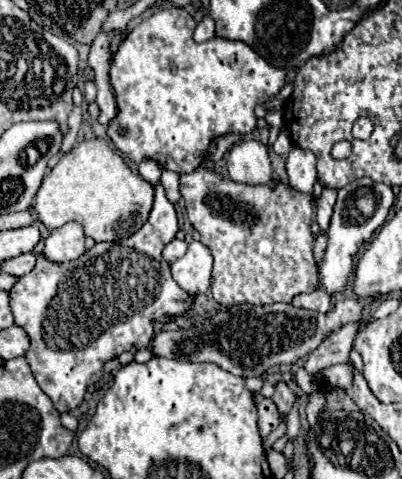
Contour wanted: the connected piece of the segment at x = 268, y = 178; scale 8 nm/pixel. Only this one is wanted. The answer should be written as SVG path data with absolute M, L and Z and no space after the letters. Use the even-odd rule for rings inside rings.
M242 139L226 155L228 177L236 183L246 185L268 185L274 187L276 179L270 167L268 149L260 141Z

